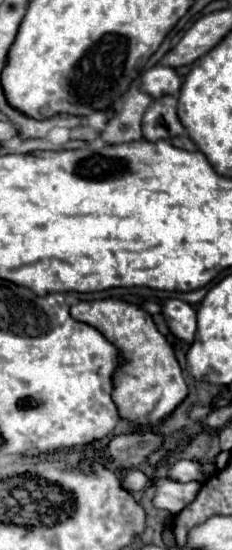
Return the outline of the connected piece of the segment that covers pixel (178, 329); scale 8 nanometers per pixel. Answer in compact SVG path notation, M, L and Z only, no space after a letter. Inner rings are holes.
M164 299L162 301L162 315L170 331L182 339L192 343L196 335L196 311L180 299Z

